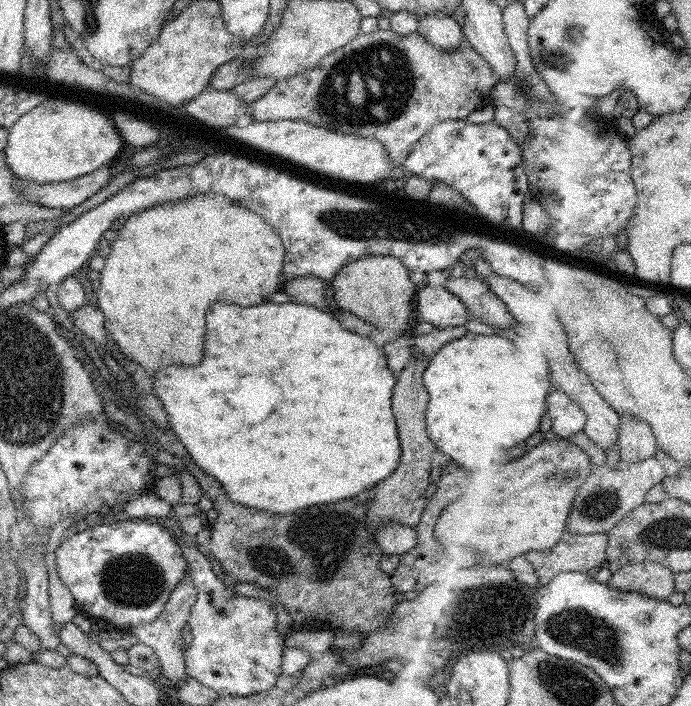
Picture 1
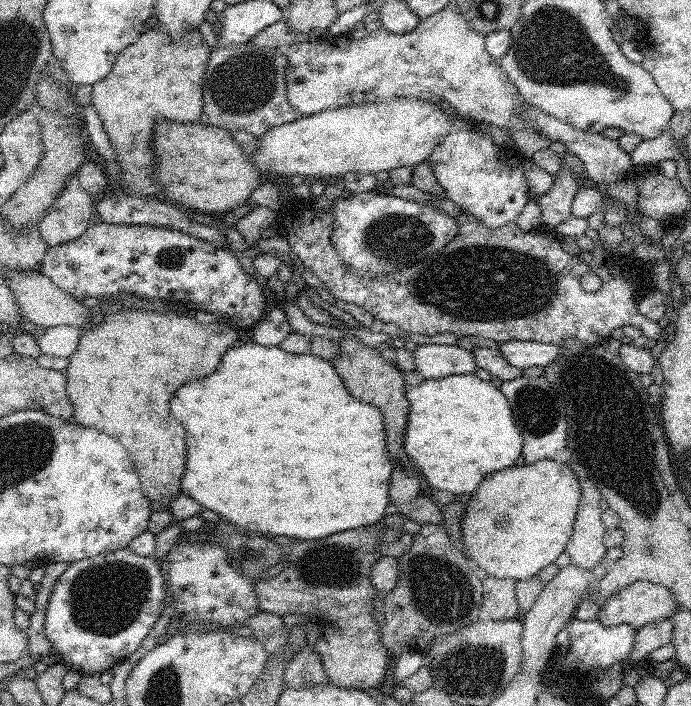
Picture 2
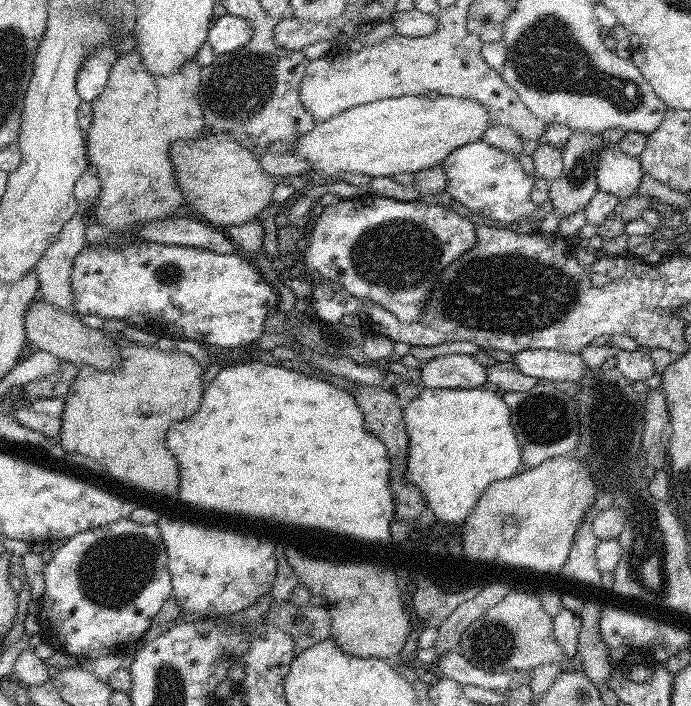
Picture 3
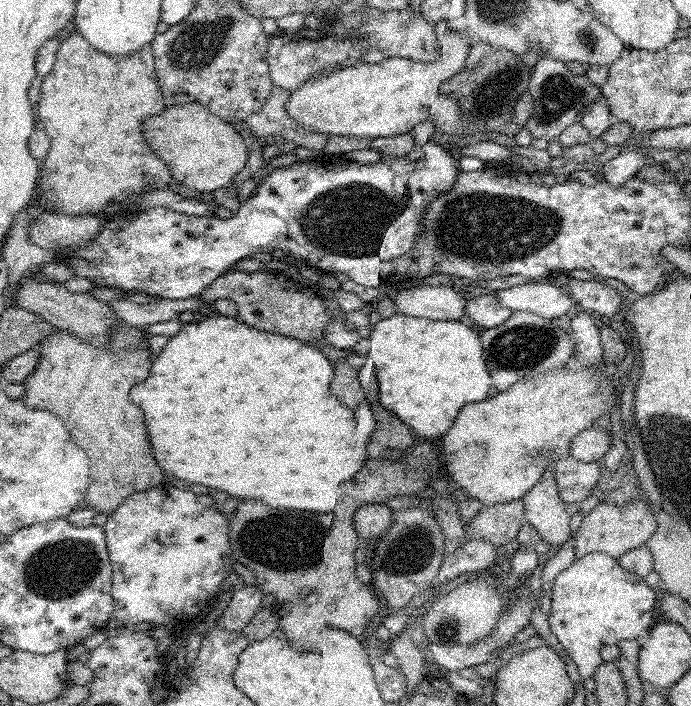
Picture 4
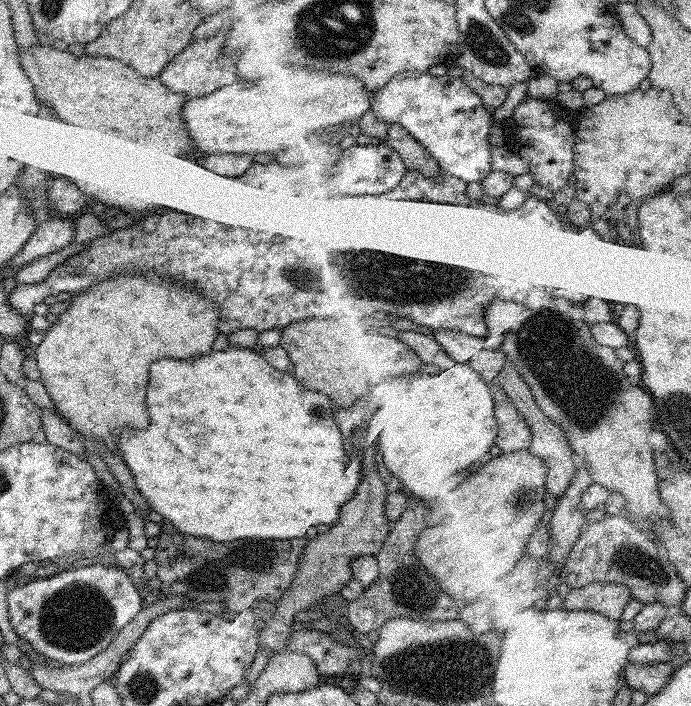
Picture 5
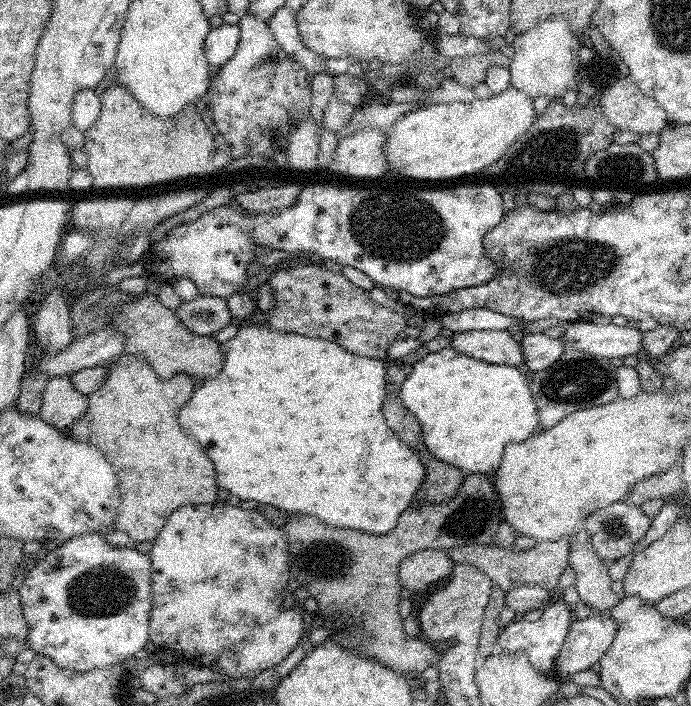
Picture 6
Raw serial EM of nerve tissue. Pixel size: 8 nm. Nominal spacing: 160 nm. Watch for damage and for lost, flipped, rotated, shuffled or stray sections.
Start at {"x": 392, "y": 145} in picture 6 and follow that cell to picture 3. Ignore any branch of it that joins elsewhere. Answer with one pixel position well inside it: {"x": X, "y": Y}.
{"x": 406, "y": 134}

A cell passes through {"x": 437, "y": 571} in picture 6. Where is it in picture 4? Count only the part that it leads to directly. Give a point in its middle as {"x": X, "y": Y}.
{"x": 371, "y": 521}

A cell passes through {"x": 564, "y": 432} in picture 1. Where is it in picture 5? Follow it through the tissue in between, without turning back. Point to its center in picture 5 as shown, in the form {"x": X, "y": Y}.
{"x": 515, "y": 435}

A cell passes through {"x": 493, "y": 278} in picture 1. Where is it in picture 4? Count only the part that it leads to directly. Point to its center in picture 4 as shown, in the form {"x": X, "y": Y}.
{"x": 542, "y": 299}

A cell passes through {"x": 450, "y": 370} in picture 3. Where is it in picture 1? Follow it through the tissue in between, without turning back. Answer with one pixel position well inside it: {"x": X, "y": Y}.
{"x": 441, "y": 309}

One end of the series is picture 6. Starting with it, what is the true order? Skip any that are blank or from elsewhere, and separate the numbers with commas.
6, 4, 3, 2, 5, 1

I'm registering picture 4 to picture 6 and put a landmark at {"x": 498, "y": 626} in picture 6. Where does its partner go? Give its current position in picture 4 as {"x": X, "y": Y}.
{"x": 458, "y": 579}

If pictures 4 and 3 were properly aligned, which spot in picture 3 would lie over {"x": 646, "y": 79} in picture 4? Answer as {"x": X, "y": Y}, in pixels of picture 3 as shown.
{"x": 686, "y": 138}

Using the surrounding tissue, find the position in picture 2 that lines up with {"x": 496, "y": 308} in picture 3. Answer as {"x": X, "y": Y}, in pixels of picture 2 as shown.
{"x": 499, "y": 296}

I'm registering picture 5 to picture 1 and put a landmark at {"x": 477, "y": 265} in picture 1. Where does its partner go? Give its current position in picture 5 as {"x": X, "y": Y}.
{"x": 406, "y": 313}

